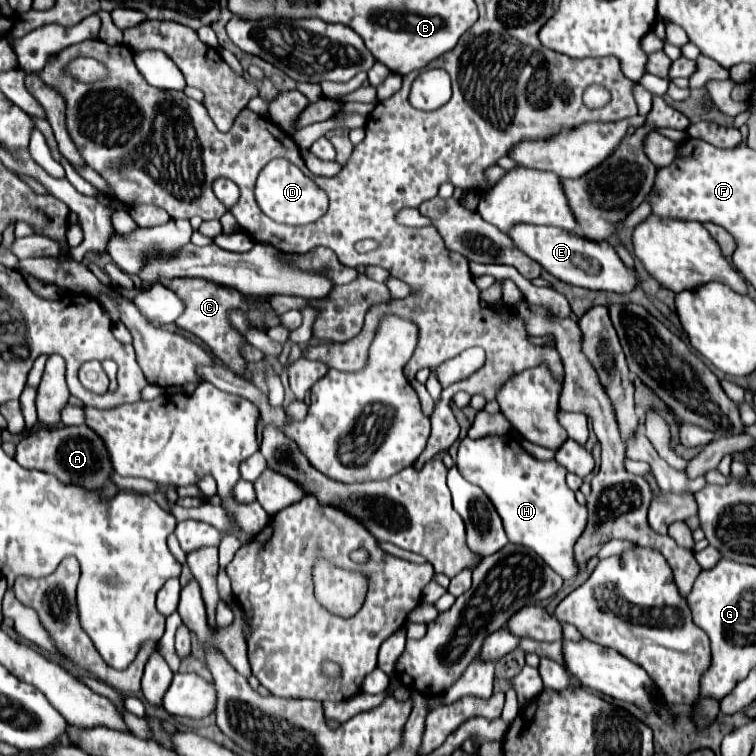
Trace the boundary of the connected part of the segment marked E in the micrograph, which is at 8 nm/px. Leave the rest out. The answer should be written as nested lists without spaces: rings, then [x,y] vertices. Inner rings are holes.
[[[516,224],[508,236],[514,240],[514,246],[522,250],[528,258],[538,262],[546,272],[556,276],[562,282],[584,286],[590,290],[606,290],[606,292],[630,292],[632,286],[638,284],[636,272],[628,270],[614,248],[604,242],[586,240],[574,232],[552,228],[552,226],[532,226],[532,224]]]

